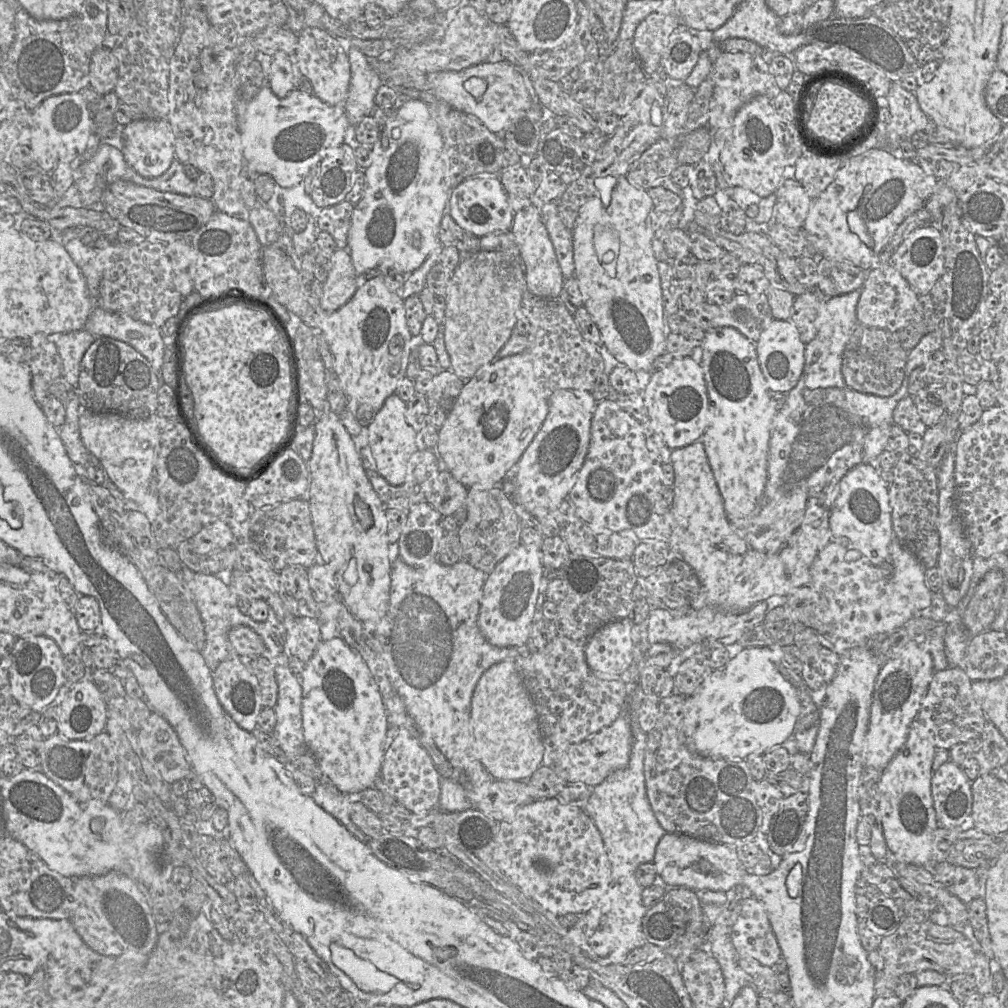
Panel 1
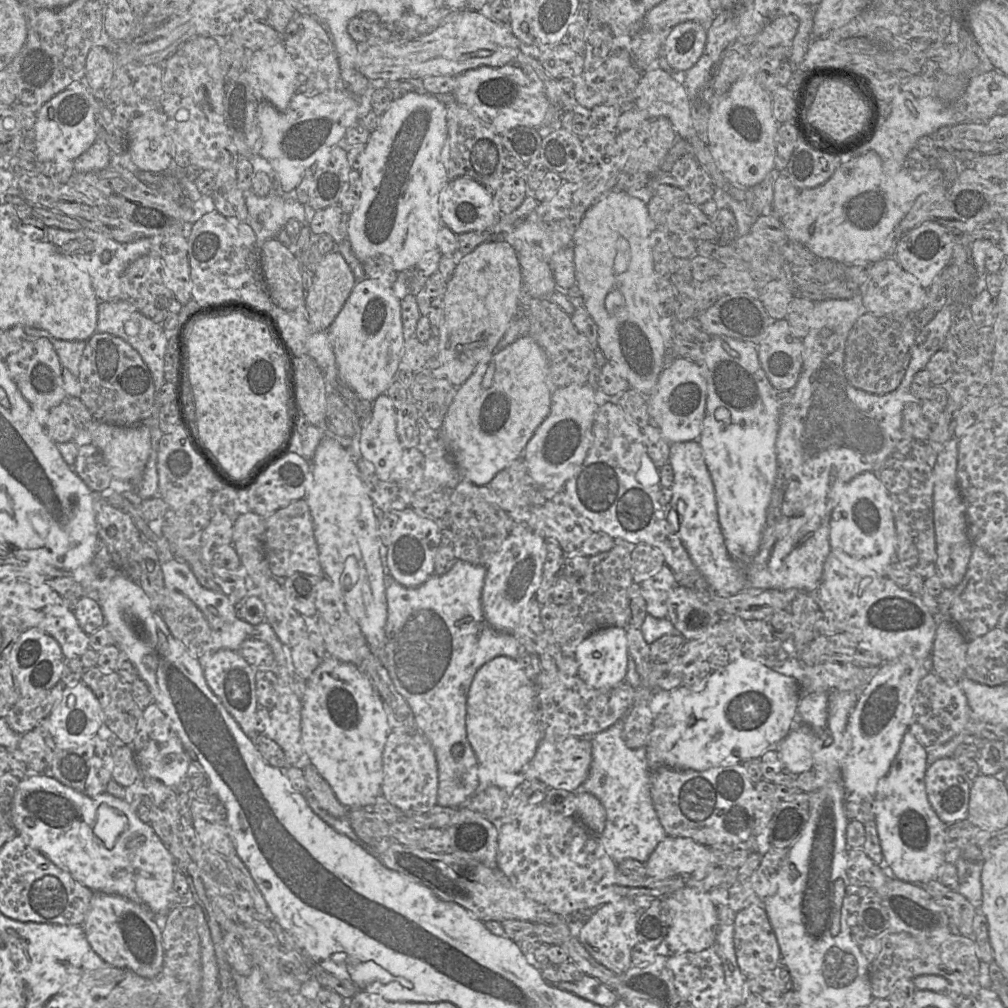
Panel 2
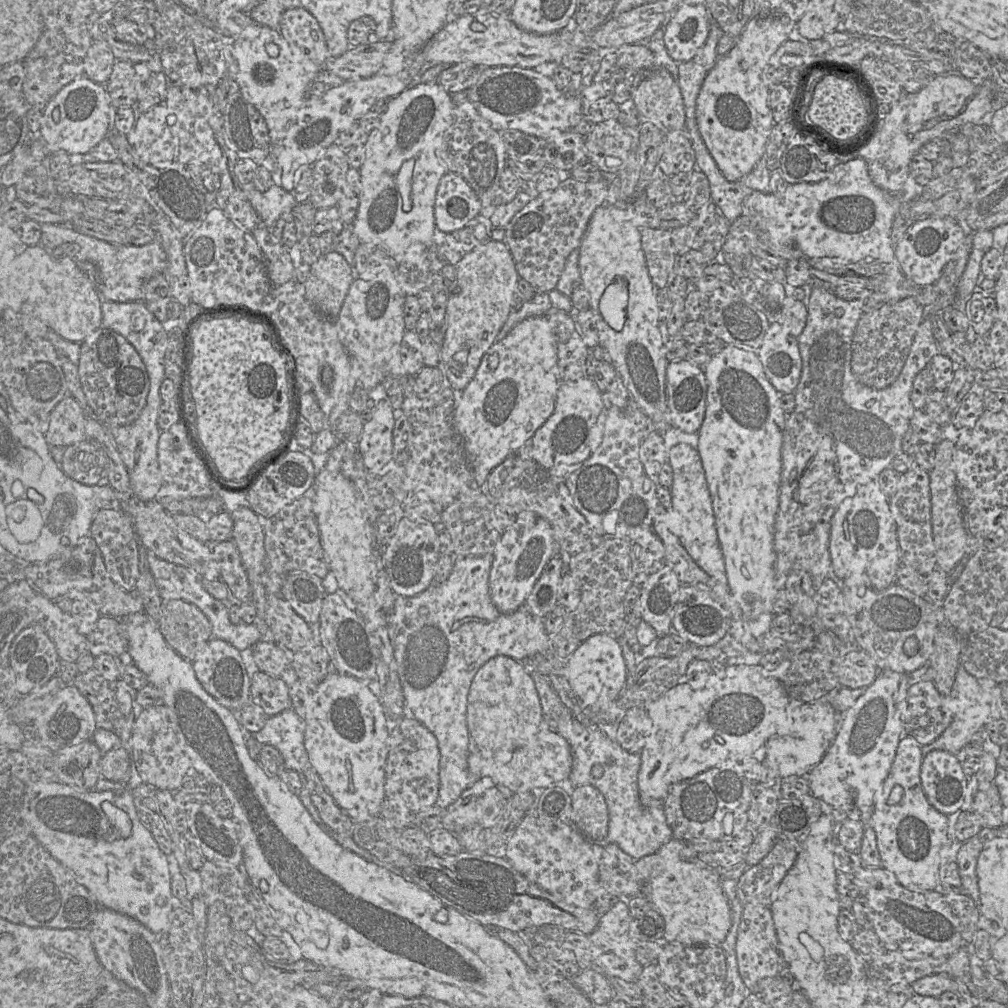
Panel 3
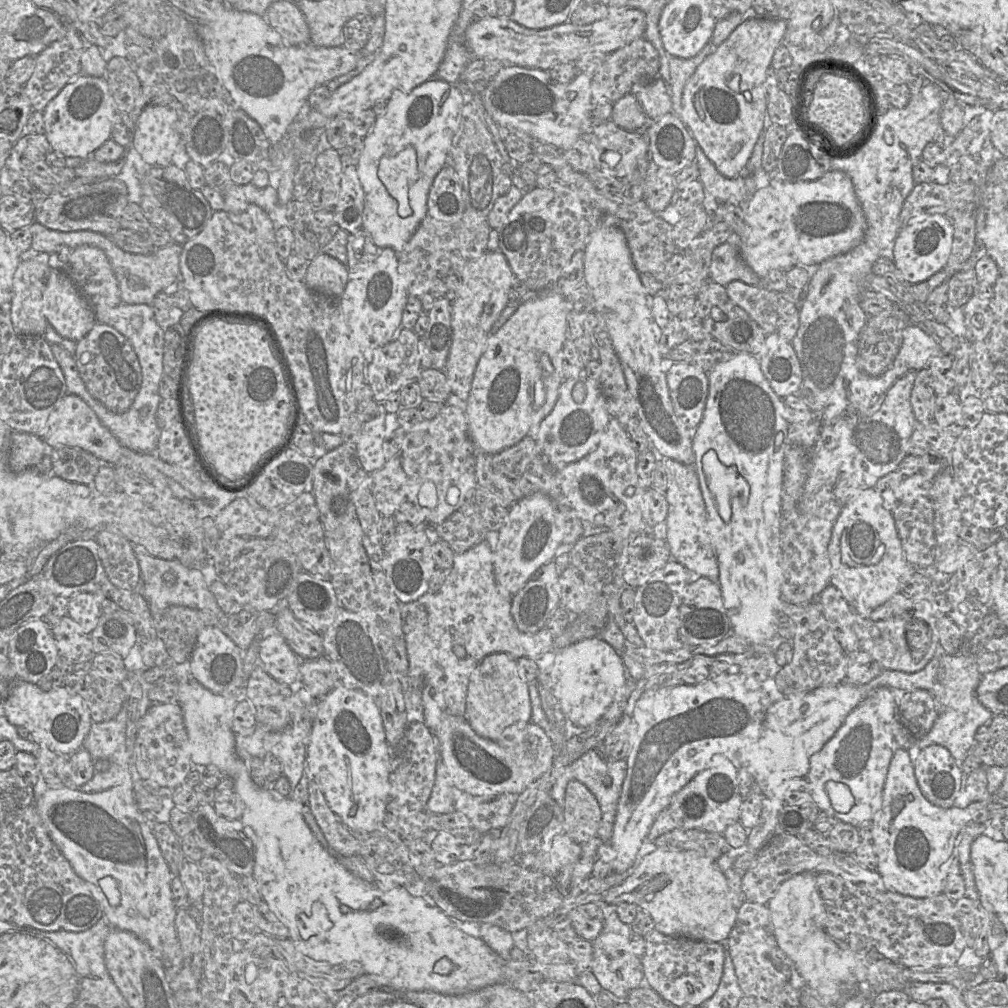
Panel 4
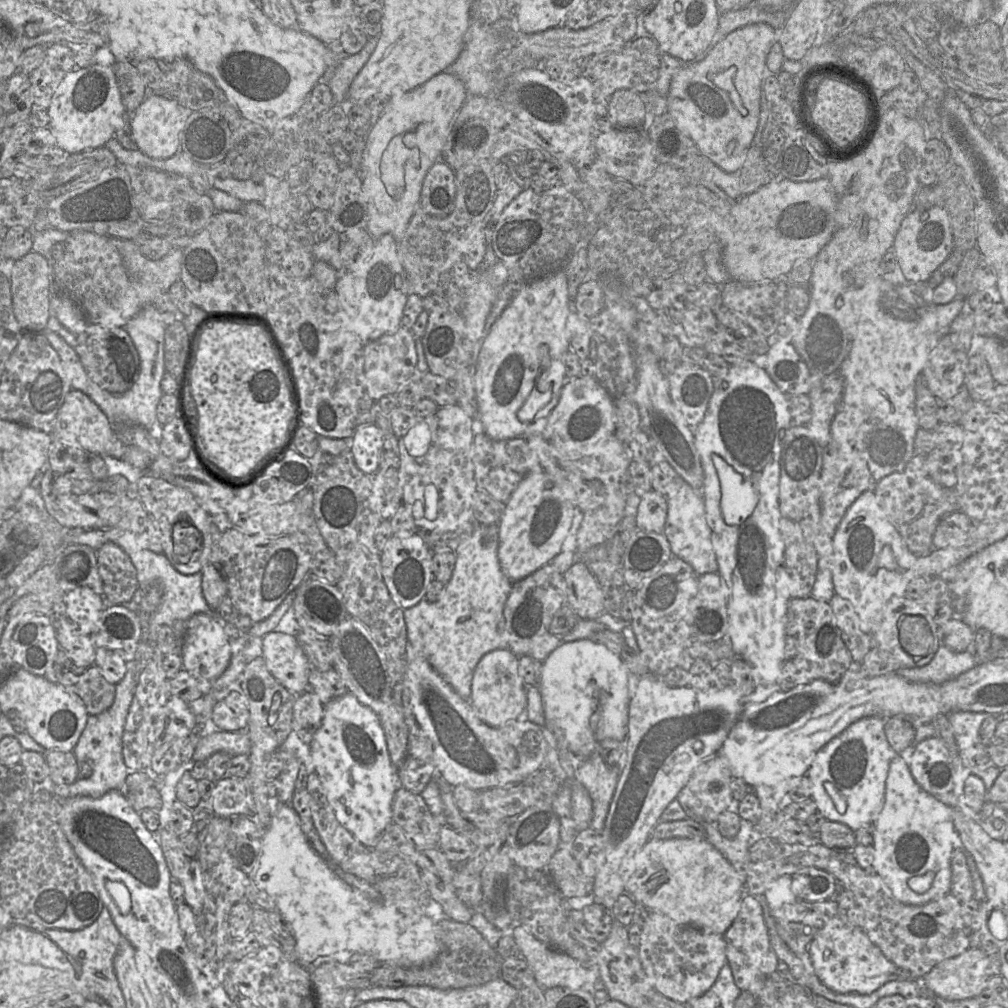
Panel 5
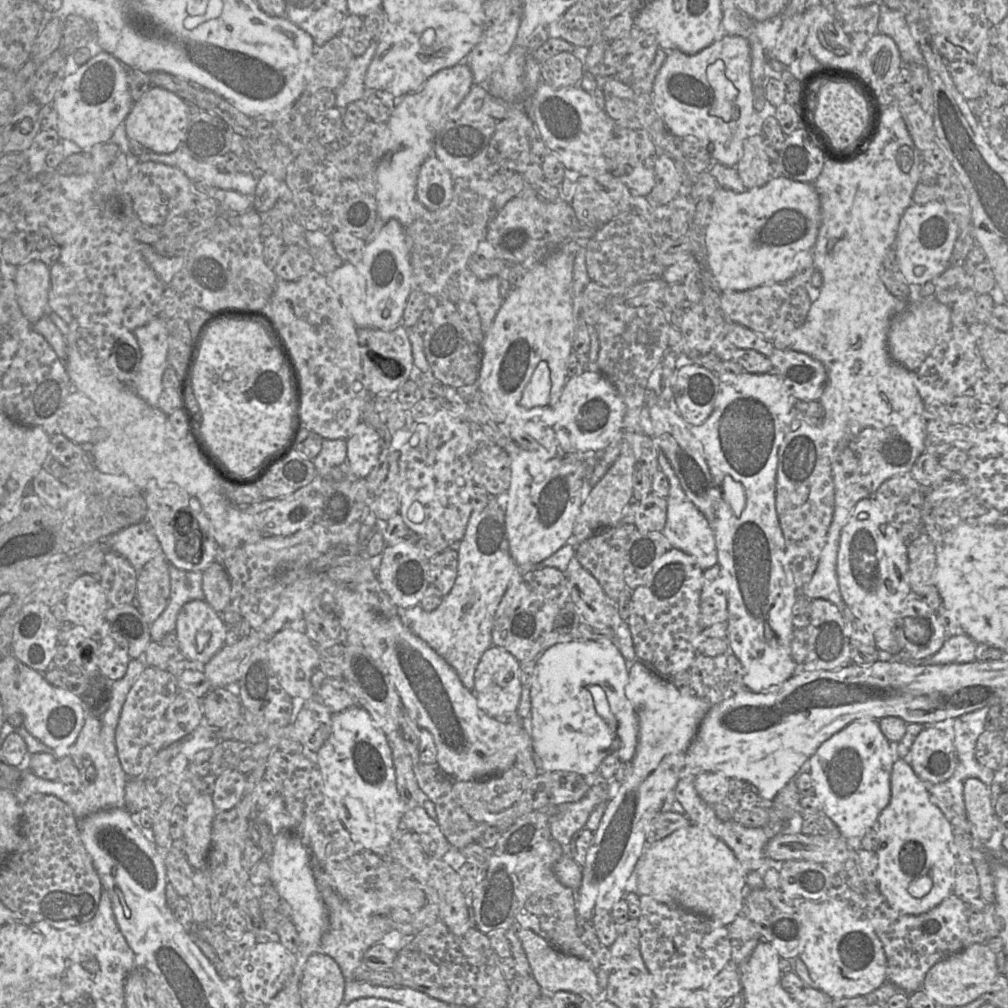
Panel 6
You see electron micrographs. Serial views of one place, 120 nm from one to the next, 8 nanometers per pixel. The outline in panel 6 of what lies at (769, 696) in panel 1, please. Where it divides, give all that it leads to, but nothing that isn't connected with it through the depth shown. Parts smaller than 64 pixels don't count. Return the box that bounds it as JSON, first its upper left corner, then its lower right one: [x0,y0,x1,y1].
[577,660,712,923]

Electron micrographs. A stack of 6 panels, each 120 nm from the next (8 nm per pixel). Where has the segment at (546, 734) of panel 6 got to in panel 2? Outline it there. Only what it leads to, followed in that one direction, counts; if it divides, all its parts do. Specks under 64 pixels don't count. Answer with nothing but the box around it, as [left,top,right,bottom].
[574,626,629,689]

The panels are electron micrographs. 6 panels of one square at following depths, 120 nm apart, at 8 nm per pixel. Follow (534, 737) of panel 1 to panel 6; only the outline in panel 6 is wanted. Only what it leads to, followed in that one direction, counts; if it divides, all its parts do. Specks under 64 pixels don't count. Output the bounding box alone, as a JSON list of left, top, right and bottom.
[474,645,522,718]

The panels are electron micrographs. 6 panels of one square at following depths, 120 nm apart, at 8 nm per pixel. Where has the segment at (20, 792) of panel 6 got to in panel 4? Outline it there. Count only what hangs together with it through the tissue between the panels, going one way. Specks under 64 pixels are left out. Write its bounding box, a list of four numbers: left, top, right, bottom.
[79,701,130,792]

